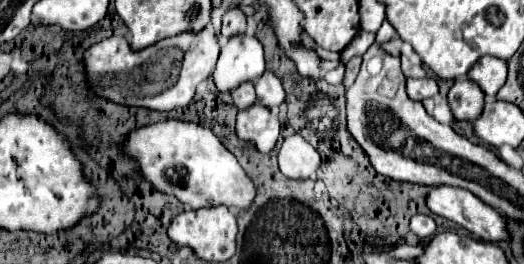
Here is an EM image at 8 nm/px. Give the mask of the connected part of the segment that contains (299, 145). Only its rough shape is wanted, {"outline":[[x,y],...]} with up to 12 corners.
{"outline":[[301,134],[285,138],[277,158],[287,178],[309,178],[319,152]]}

